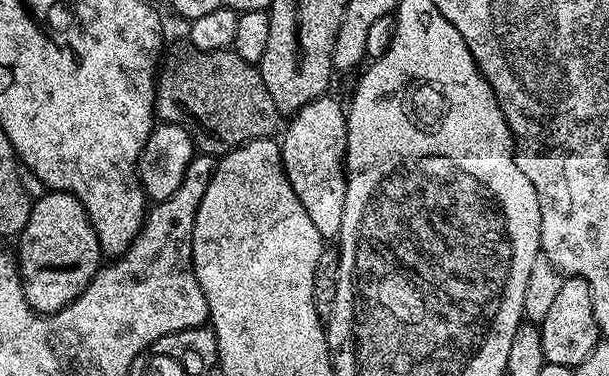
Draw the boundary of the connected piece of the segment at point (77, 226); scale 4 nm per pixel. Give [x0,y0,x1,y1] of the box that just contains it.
[17,190,105,315]

